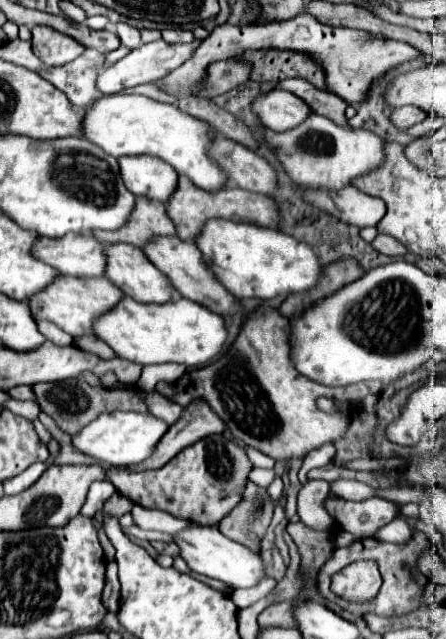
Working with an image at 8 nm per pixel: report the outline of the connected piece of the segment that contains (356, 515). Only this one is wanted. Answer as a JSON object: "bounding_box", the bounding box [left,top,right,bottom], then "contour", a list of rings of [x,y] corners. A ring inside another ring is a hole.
{"bounding_box":[325,497,401,537],"contour":[[[371,497],[365,501],[327,499],[325,507],[345,531],[351,531],[361,537],[371,537],[379,527],[393,521],[401,509],[399,503],[381,497]]]}

